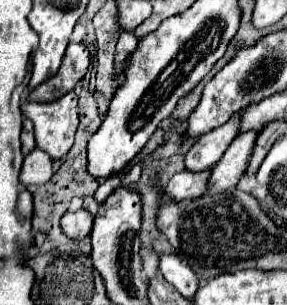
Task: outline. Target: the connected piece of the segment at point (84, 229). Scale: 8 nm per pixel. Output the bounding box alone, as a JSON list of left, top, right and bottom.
[60,209,94,241]

